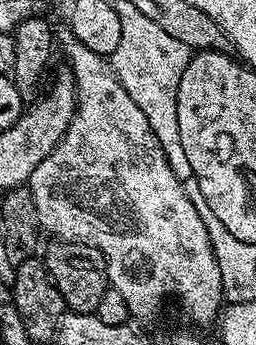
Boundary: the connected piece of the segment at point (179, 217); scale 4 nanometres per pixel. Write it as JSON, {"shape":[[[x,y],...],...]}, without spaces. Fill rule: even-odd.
{"shape":[[[69,29],[63,30],[63,35],[60,35],[60,47],[61,43],[62,51],[66,54],[67,61],[70,62],[68,70],[74,77],[74,116],[64,133],[64,137],[55,145],[52,153],[48,153],[48,157],[44,157],[44,161],[40,161],[40,165],[36,165],[28,184],[32,201],[36,205],[38,225],[43,230],[45,228],[50,237],[55,240],[67,243],[86,243],[89,247],[100,249],[100,253],[106,262],[106,278],[109,286],[118,290],[120,297],[124,297],[131,316],[135,320],[152,318],[161,309],[162,302],[175,295],[178,298],[179,305],[182,306],[183,313],[192,322],[210,323],[213,319],[215,322],[224,306],[224,300],[222,297],[222,282],[220,281],[220,265],[216,265],[216,253],[212,249],[208,229],[202,220],[203,212],[188,197],[183,180],[178,179],[176,173],[172,173],[172,165],[168,165],[168,159],[164,157],[164,151],[160,149],[160,141],[156,141],[156,133],[152,133],[140,105],[136,105],[136,101],[132,101],[132,97],[128,97],[128,89],[124,89],[124,85],[120,85],[114,68],[110,66],[109,58],[105,55],[92,53],[92,49],[88,49],[88,45],[81,43]]]}

